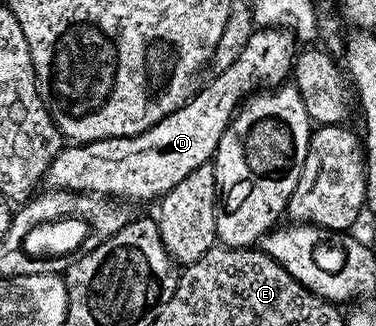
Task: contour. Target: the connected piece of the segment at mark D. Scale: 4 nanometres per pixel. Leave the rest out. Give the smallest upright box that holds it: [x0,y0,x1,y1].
[45,28,296,202]

